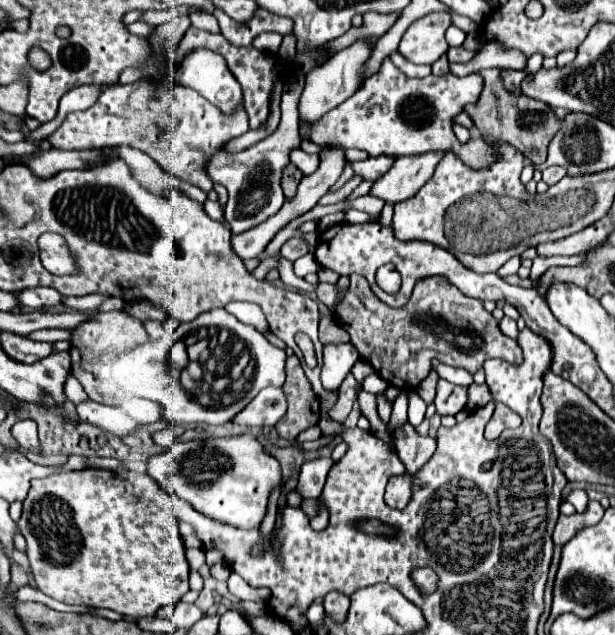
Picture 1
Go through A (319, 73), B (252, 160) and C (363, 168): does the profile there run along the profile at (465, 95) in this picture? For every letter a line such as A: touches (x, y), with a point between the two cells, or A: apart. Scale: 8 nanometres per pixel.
A: touches (335, 106)
B: touches (298, 130)
C: touches (383, 155)

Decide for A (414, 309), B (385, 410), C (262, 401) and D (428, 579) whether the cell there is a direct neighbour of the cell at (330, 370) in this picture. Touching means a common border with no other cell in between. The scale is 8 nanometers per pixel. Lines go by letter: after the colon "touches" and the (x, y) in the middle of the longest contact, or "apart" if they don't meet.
A: touches (356, 349)
B: apart
C: apart
D: apart

